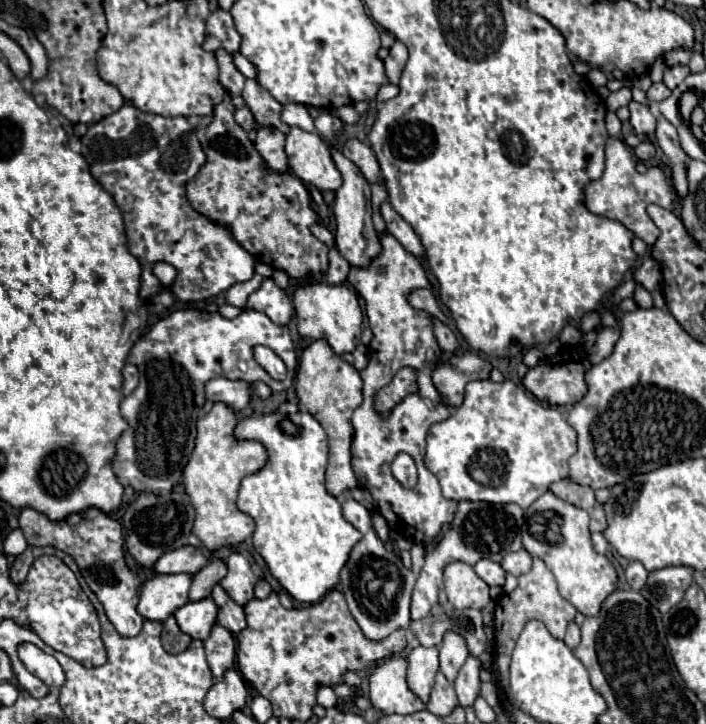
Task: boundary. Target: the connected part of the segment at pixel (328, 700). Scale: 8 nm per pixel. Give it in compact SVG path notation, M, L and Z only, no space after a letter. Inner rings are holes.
M322 686L317 692L317 704L327 708L334 707L338 698L329 686Z

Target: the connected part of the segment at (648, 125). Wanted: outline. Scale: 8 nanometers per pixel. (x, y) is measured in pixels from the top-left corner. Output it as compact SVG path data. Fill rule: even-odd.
M630 102L628 108L630 108L630 114L632 114L630 124L634 126L636 134L650 136L650 134L656 132L656 118L652 116L650 108L646 108L646 106L638 104L638 102Z

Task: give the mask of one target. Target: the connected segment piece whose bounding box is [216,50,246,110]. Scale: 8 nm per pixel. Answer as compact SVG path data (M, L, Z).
M218 50L216 52L216 60L220 66L220 84L222 88L230 94L230 102L236 110L240 110L244 106L242 100L242 88L244 88L244 76L238 72L238 68L232 62L232 56L226 50Z

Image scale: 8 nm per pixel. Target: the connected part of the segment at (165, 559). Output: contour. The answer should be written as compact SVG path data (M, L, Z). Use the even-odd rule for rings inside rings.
M182 546L170 550L154 564L154 570L160 574L190 574L194 576L208 564L208 558L194 546Z

